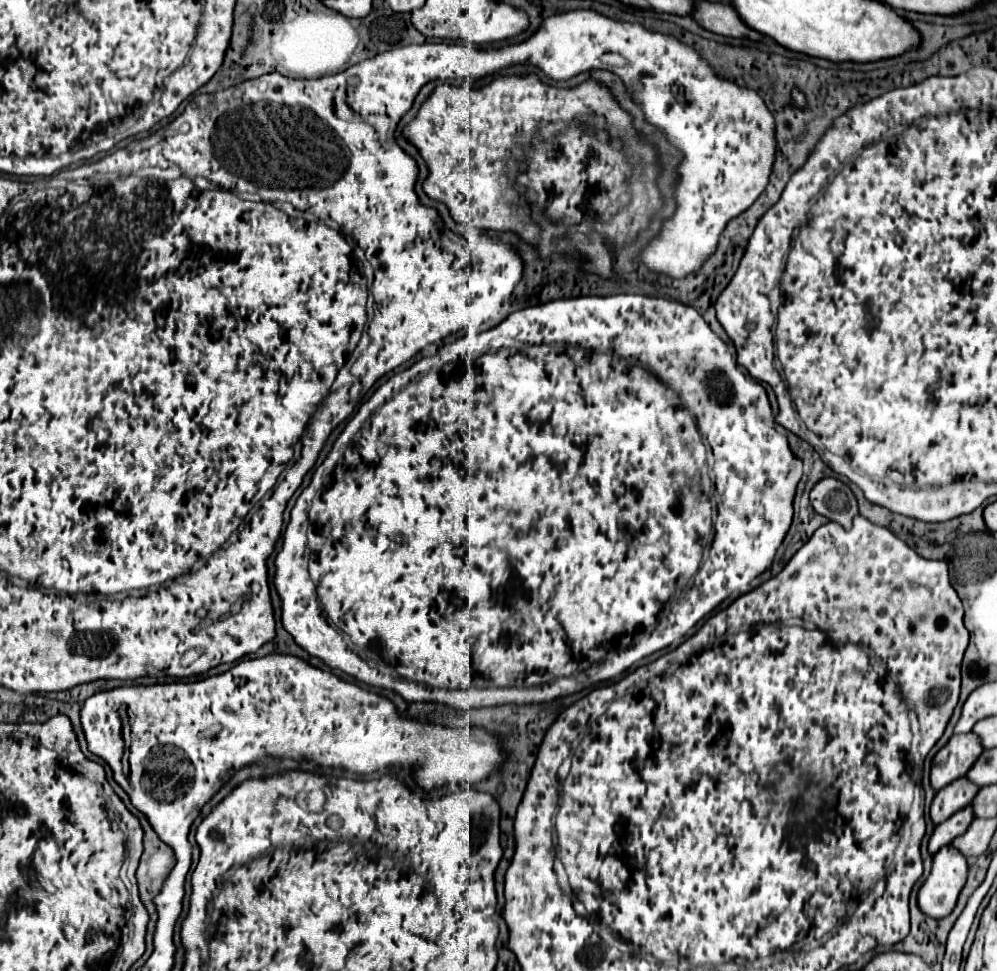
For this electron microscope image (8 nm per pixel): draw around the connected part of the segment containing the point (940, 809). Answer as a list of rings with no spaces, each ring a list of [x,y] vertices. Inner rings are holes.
[[[958,778],[958,782],[948,784],[946,788],[942,788],[930,806],[930,816],[934,824],[940,824],[944,820],[948,820],[954,812],[958,812],[960,808],[966,808],[972,798],[976,796],[980,788],[974,786],[972,782],[968,782],[968,778]]]

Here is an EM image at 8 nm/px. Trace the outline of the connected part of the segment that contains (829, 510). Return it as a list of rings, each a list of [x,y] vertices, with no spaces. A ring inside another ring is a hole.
[[[822,478],[816,482],[810,492],[810,502],[818,514],[826,516],[828,520],[836,520],[842,526],[848,526],[858,514],[852,490],[836,478]]]

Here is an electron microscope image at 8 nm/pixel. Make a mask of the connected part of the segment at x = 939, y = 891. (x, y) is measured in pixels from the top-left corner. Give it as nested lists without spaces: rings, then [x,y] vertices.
[[[952,846],[934,854],[932,872],[918,890],[918,906],[932,918],[944,918],[956,906],[958,894],[966,884],[966,858]]]

